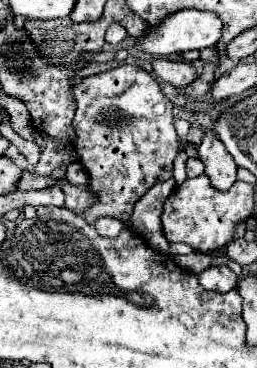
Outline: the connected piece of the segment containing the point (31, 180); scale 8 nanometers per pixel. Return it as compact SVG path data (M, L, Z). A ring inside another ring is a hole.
M25 171L17 187L19 187L19 191L25 191L25 189L43 189L43 187L53 187L53 185L57 185L57 179L53 179L53 177L41 177L37 173Z

